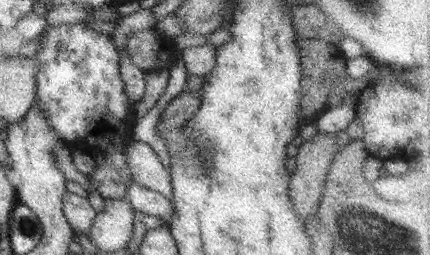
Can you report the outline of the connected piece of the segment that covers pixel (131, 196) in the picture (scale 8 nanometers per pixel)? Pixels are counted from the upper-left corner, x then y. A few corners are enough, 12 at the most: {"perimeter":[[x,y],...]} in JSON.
{"perimeter":[[138,182],[125,198],[135,210],[164,219],[172,215],[169,198]]}

